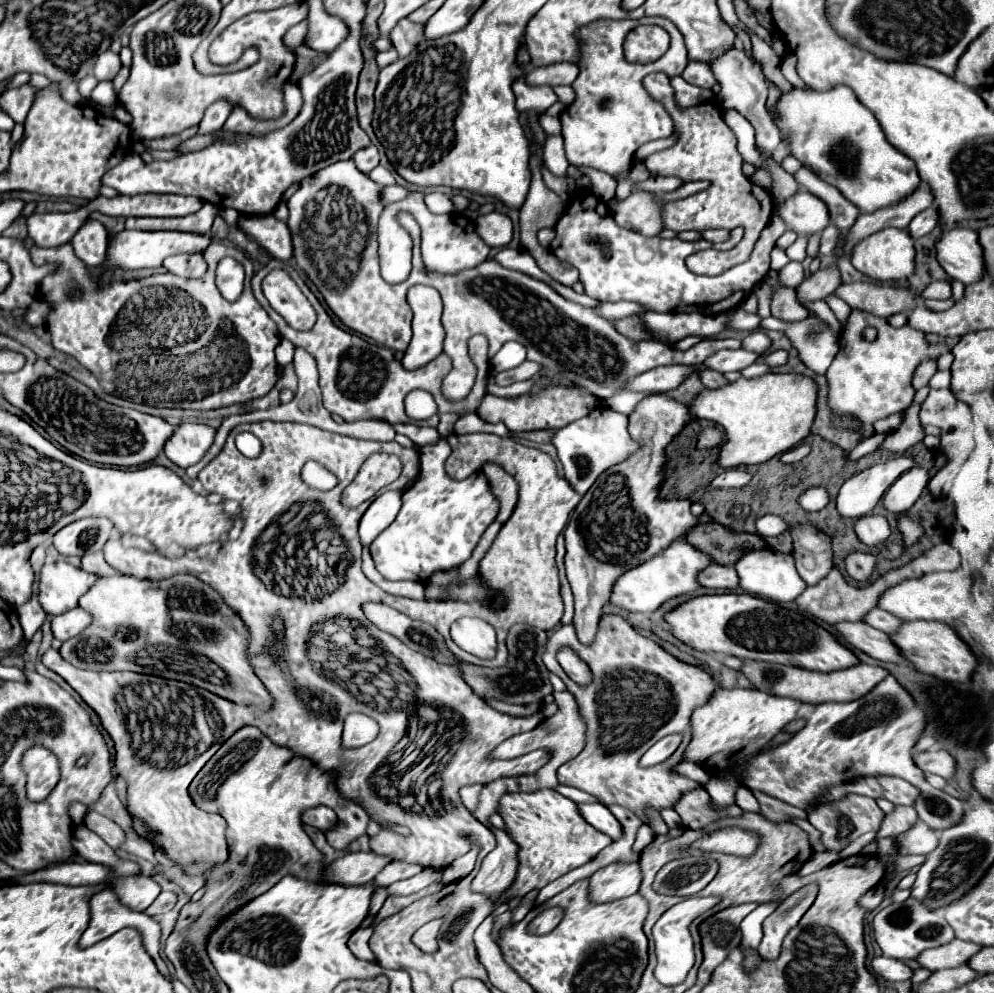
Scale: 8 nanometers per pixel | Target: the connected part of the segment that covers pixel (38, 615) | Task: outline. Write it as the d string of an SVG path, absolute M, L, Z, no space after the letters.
M34 583L34 589L32 589L32 597L30 601L26 601L24 605L18 607L18 617L20 617L20 625L24 629L24 635L30 639L38 629L40 625L44 623L44 617L46 617L46 611L40 607L38 603L38 583Z

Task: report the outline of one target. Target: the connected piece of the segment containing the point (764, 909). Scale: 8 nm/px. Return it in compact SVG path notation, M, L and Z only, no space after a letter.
M772 901L762 903L742 921L742 933L744 933L742 947L746 949L746 961L744 961L746 969L752 969L758 963L756 949L762 939L762 921L772 913L772 909L776 909L776 903L772 903Z

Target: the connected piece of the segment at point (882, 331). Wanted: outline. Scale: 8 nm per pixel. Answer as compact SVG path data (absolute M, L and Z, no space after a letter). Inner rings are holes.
M852 311L848 325L844 325L840 333L840 351L826 371L828 409L832 417L856 417L856 421L860 421L860 433L864 433L864 437L874 435L874 423L878 419L900 413L912 403L916 393L912 389L912 373L920 361L938 359L940 355L950 353L950 349L952 347L946 343L928 343L924 333L908 325L894 329L882 317ZM866 327L874 327L878 331L874 341L864 339L862 333Z

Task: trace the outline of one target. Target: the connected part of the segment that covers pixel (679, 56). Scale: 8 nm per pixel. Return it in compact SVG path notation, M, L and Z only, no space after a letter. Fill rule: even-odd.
M644 17L636 21L596 21L592 29L590 25L582 27L578 31L578 37L584 41L584 45L582 59L578 65L580 73L572 83L576 91L576 101L560 115L566 159L574 167L592 167L608 175L626 173L630 171L632 155L640 145L660 137L670 137L674 131L670 115L664 111L664 107L660 107L660 103L652 101L650 95L644 91L642 77L654 71L662 71L668 77L680 75L688 63L684 35L676 29L676 25L672 25L672 21L666 21L664 17ZM638 25L660 25L668 29L672 37L668 53L650 65L626 63L622 53L622 41L626 33ZM602 99L608 99L610 107L600 107Z

